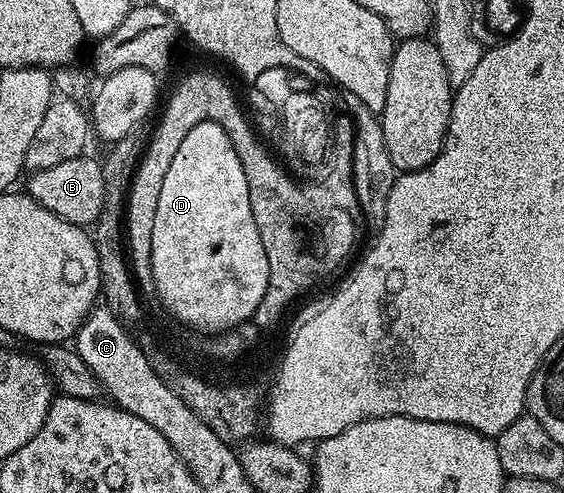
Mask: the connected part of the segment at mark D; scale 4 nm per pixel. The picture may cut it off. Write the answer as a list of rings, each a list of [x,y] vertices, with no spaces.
[[[201,121],[179,143],[179,151],[175,151],[175,159],[171,159],[171,167],[163,178],[163,187],[159,187],[159,207],[155,210],[155,227],[152,228],[150,265],[154,273],[155,287],[160,304],[168,310],[174,318],[177,318],[183,326],[196,329],[202,334],[218,334],[225,330],[236,328],[237,325],[248,322],[253,312],[263,303],[263,295],[267,291],[267,279],[269,268],[267,267],[267,251],[263,251],[263,239],[259,239],[259,227],[255,227],[255,215],[251,211],[251,195],[247,187],[247,175],[243,175],[243,163],[239,163],[239,155],[235,153],[235,147],[214,121]]]

